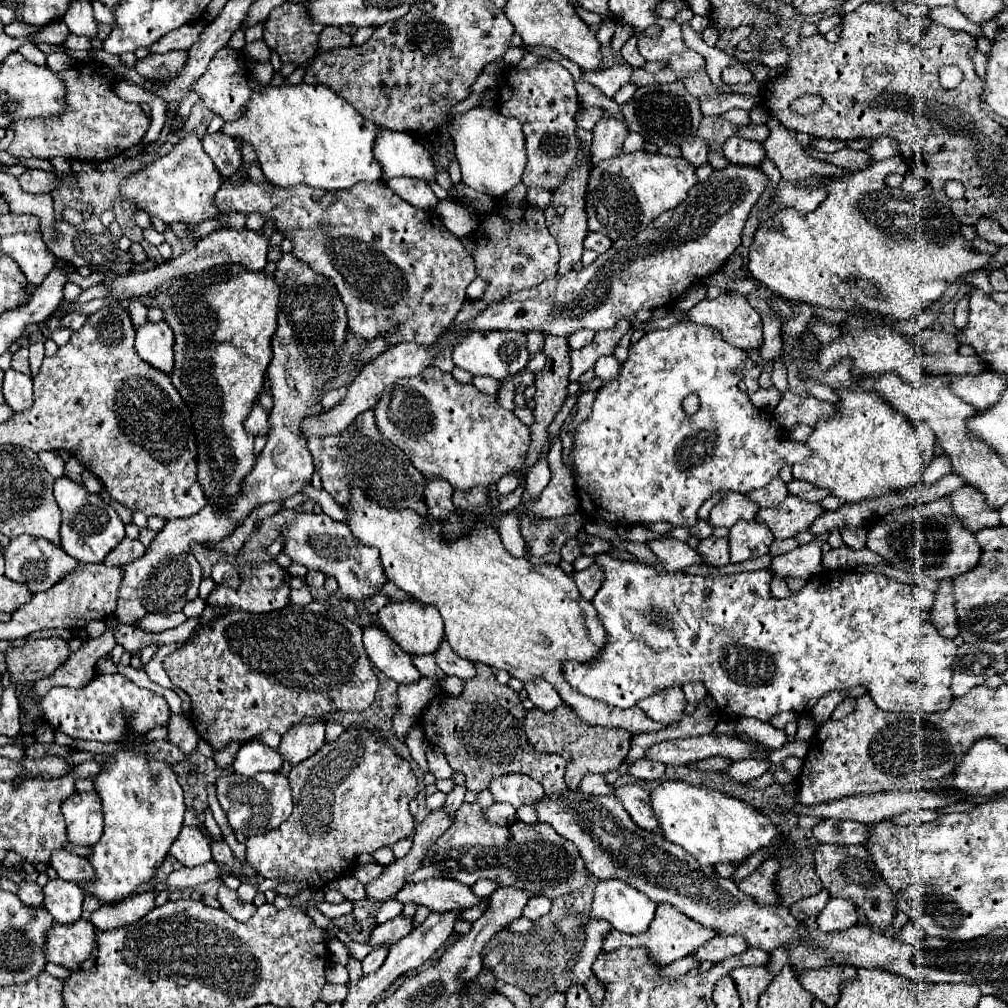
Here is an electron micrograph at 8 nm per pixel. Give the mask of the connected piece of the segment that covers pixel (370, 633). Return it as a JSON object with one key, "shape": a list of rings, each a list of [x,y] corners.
{"shape":[[[364,628],[364,646],[372,664],[398,684],[414,684],[422,678],[422,672],[414,666],[412,656],[394,644],[386,632],[380,632],[380,628]]]}

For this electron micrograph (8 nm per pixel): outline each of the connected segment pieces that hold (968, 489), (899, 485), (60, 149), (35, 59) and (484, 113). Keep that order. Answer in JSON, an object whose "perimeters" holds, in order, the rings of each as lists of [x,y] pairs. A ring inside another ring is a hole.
{"perimeters":[[[[962,486],[946,496],[952,506],[952,514],[970,530],[978,532],[988,526],[1000,526],[1000,514],[996,510],[986,510],[982,494],[972,486]]],[[[838,386],[834,392],[838,396],[836,414],[812,426],[812,434],[804,440],[810,458],[792,466],[794,476],[828,488],[842,502],[922,484],[922,472],[934,456],[934,434],[916,434],[914,424],[902,418],[876,390],[860,390],[858,386],[844,390],[844,386]]],[[[81,63],[70,70],[56,72],[66,86],[64,114],[16,120],[8,128],[14,130],[14,140],[8,146],[8,154],[14,158],[54,158],[62,156],[80,162],[104,162],[122,154],[132,144],[138,144],[150,128],[150,116],[140,104],[128,104],[116,96],[116,70],[114,80],[106,80],[94,72],[92,64]]],[[[26,42],[20,50],[18,50],[26,60],[30,60],[32,64],[38,64],[38,66],[46,66],[46,56],[32,44],[32,42]]],[[[474,108],[466,114],[458,114],[452,124],[452,142],[454,154],[460,162],[462,182],[476,192],[484,192],[488,196],[504,196],[512,190],[520,180],[526,166],[526,148],[524,134],[518,118],[508,118],[500,114],[496,108]]]]}

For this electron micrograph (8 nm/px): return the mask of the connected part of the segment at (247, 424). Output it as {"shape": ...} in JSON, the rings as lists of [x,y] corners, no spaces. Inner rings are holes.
{"shape":[[[254,404],[248,418],[244,420],[244,428],[246,428],[246,432],[250,432],[254,436],[266,436],[270,430],[268,412],[260,404]]]}

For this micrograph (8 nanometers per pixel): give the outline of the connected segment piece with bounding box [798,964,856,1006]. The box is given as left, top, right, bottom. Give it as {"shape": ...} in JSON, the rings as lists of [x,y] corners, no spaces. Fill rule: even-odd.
{"shape":[[[848,964],[806,968],[798,974],[800,984],[814,994],[814,998],[822,1000],[826,1006],[834,1006],[840,996],[840,984],[844,980],[854,978],[854,968]]]}

